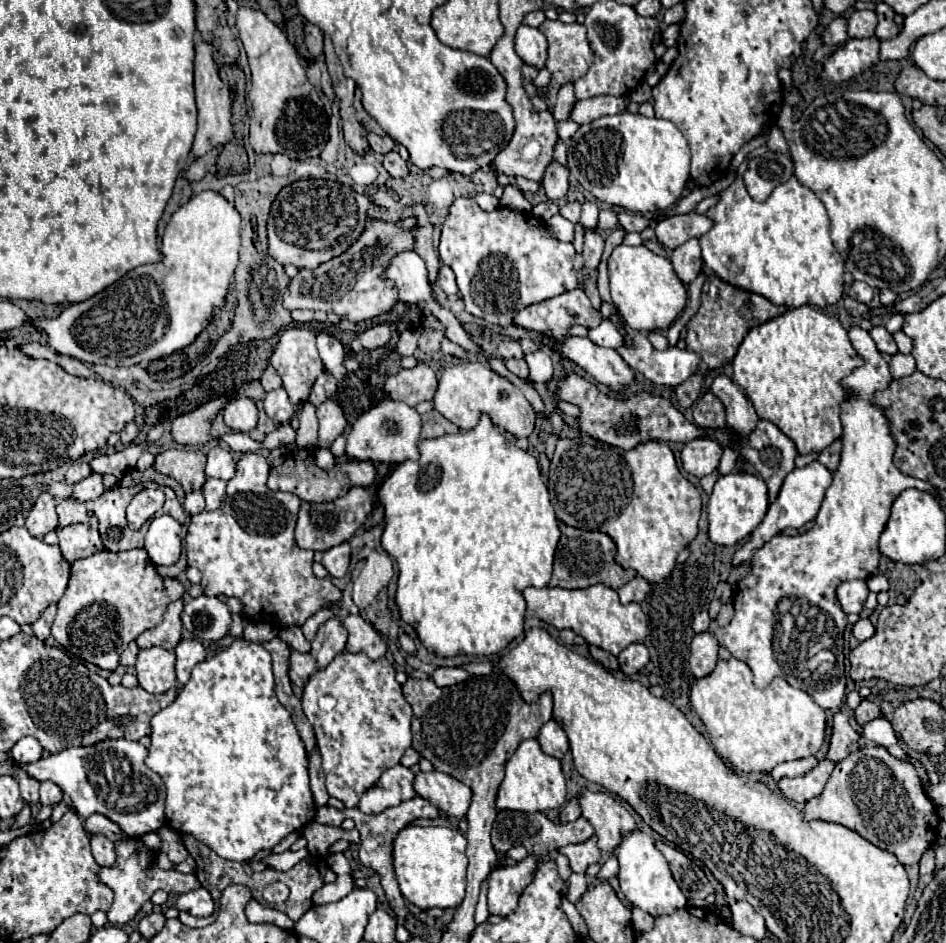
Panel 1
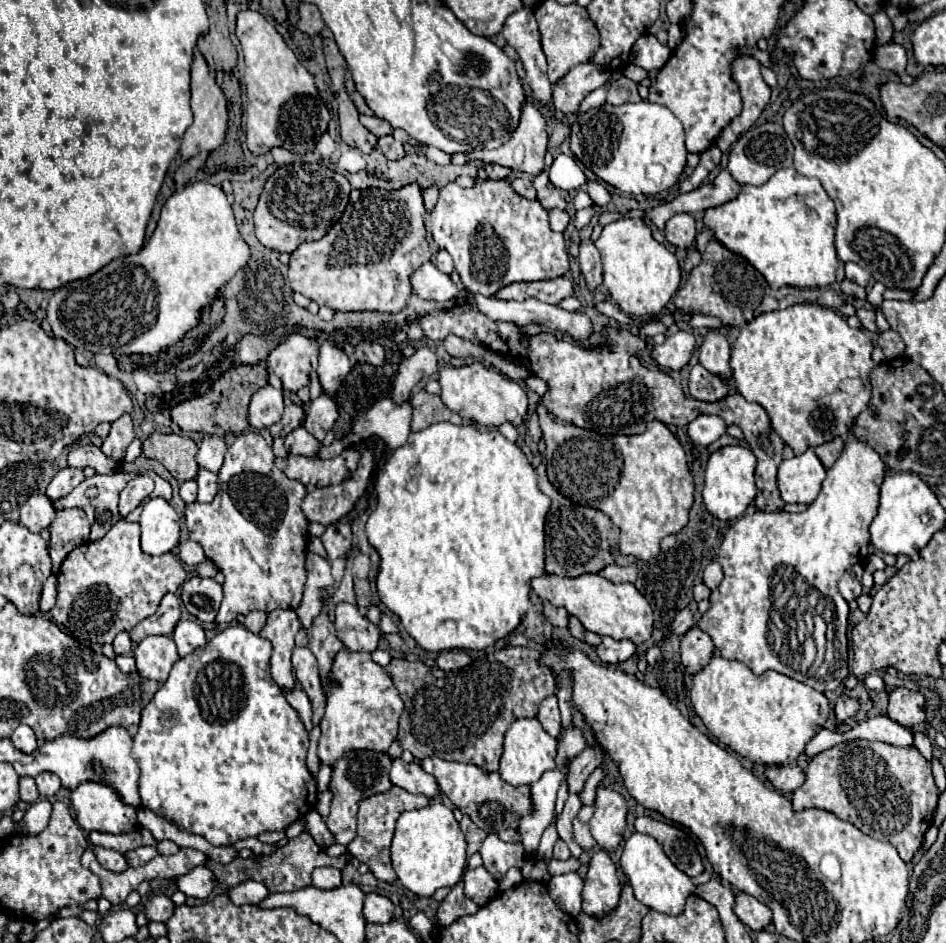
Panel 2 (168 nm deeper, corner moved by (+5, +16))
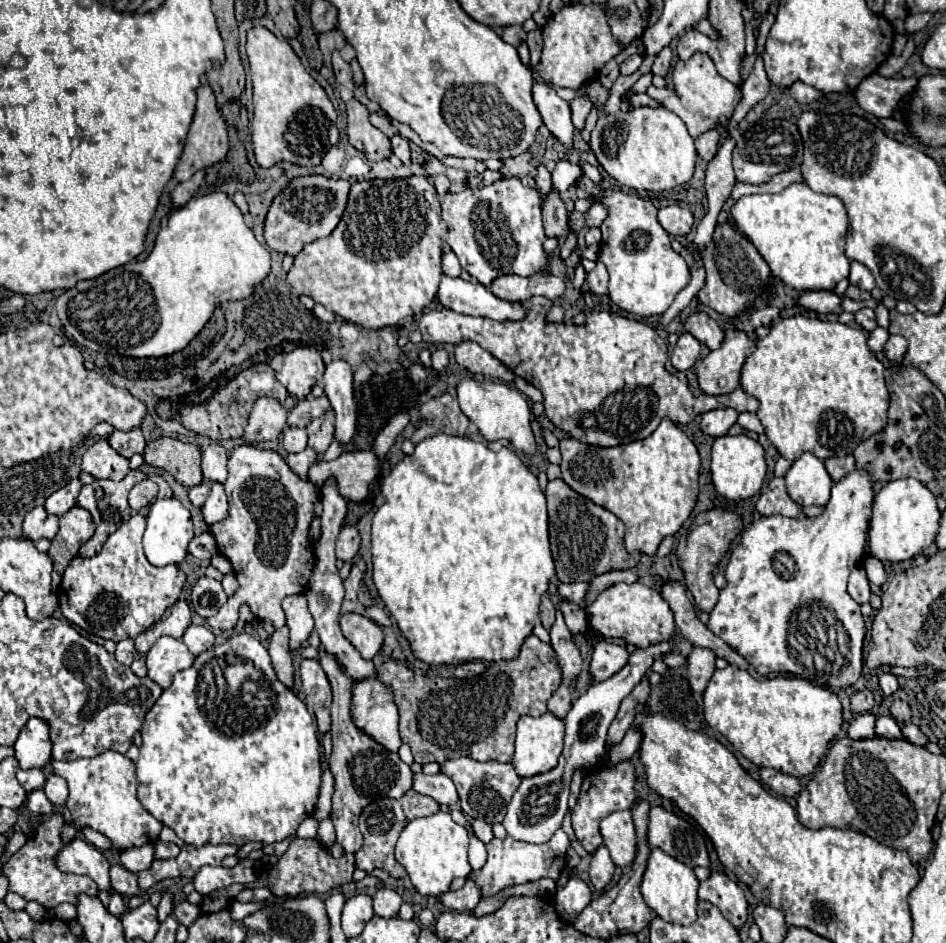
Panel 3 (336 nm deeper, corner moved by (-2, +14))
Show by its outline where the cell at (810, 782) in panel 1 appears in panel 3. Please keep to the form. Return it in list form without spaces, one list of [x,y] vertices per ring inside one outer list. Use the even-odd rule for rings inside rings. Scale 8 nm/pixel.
[[[763,768],[761,770],[761,780],[779,796],[785,796],[785,798],[793,798],[799,794],[801,790],[801,784],[797,778],[793,776],[787,776],[787,774],[781,774],[773,768]]]

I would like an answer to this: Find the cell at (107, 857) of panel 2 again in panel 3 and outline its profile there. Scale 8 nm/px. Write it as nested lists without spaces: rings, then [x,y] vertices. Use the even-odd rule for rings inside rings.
[[[111,866],[111,886],[115,892],[119,892],[125,898],[143,896],[145,892],[137,884],[137,876],[123,866]]]

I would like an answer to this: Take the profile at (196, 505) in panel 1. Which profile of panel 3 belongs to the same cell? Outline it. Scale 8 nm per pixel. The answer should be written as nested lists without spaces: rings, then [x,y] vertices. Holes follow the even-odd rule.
[[[201,482],[199,486],[191,488],[191,490],[189,490],[189,500],[191,500],[191,504],[193,504],[193,506],[203,506],[205,500],[207,500],[207,496],[209,496],[209,492],[211,492],[211,484],[209,484],[209,482]]]

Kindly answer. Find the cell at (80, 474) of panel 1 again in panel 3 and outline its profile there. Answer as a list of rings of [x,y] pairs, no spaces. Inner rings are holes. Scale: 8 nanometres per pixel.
[[[105,438],[97,440],[83,456],[83,472],[89,472],[93,478],[123,480],[129,472],[129,460],[117,454]]]

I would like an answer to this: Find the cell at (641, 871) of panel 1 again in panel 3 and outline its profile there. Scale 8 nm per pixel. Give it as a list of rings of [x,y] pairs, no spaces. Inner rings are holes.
[[[659,848],[651,850],[647,870],[645,870],[643,882],[641,882],[641,894],[643,894],[643,900],[647,902],[647,906],[655,912],[655,916],[659,916],[671,924],[691,926],[691,922],[695,922],[695,918],[697,918],[697,902],[699,902],[697,888],[699,888],[699,880],[695,876],[693,868],[685,866],[683,862],[675,860],[673,856],[665,854]]]

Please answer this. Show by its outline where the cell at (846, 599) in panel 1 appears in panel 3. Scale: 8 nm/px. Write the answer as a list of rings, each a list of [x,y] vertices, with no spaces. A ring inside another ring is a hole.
[[[855,568],[849,576],[849,594],[857,604],[865,604],[869,602],[871,590],[869,590],[869,580],[863,568]]]

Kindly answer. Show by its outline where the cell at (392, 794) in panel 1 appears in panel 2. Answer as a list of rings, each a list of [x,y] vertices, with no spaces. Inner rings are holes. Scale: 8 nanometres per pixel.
[[[392,758],[390,782],[412,794],[424,794],[428,798],[440,794],[438,784],[430,774],[426,774],[416,762],[404,762],[402,758]]]

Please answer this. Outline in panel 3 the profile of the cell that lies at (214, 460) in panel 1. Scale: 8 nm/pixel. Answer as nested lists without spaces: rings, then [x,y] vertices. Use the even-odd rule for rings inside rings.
[[[209,444],[203,450],[201,470],[203,470],[203,480],[205,482],[223,484],[227,480],[227,450],[219,444]]]

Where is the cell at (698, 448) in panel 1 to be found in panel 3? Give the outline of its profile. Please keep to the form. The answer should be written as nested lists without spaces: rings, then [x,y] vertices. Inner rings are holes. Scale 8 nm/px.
[[[717,408],[717,410],[709,410],[703,414],[701,418],[701,430],[707,436],[723,436],[727,434],[727,430],[737,422],[737,410],[731,408]]]

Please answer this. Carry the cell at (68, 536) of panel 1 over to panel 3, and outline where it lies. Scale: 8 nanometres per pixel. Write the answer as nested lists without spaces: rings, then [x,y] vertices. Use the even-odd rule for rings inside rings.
[[[73,506],[59,518],[59,532],[51,540],[49,548],[49,558],[53,562],[53,574],[51,574],[53,590],[59,588],[67,564],[71,562],[71,558],[75,558],[79,546],[93,536],[93,532],[95,532],[95,522],[89,510],[81,506]]]

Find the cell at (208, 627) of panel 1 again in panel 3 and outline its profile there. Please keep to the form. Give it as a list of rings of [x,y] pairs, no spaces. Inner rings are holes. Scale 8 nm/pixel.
[[[201,576],[191,588],[191,606],[203,618],[215,616],[225,602],[227,602],[227,596],[223,592],[223,586],[213,578]]]

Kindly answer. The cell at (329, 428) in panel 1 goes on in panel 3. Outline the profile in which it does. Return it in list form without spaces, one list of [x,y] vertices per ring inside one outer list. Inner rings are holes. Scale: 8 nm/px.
[[[327,410],[321,418],[315,418],[307,424],[307,434],[309,434],[309,446],[315,452],[325,452],[329,444],[333,442],[333,430],[335,430],[335,414],[333,410]]]

